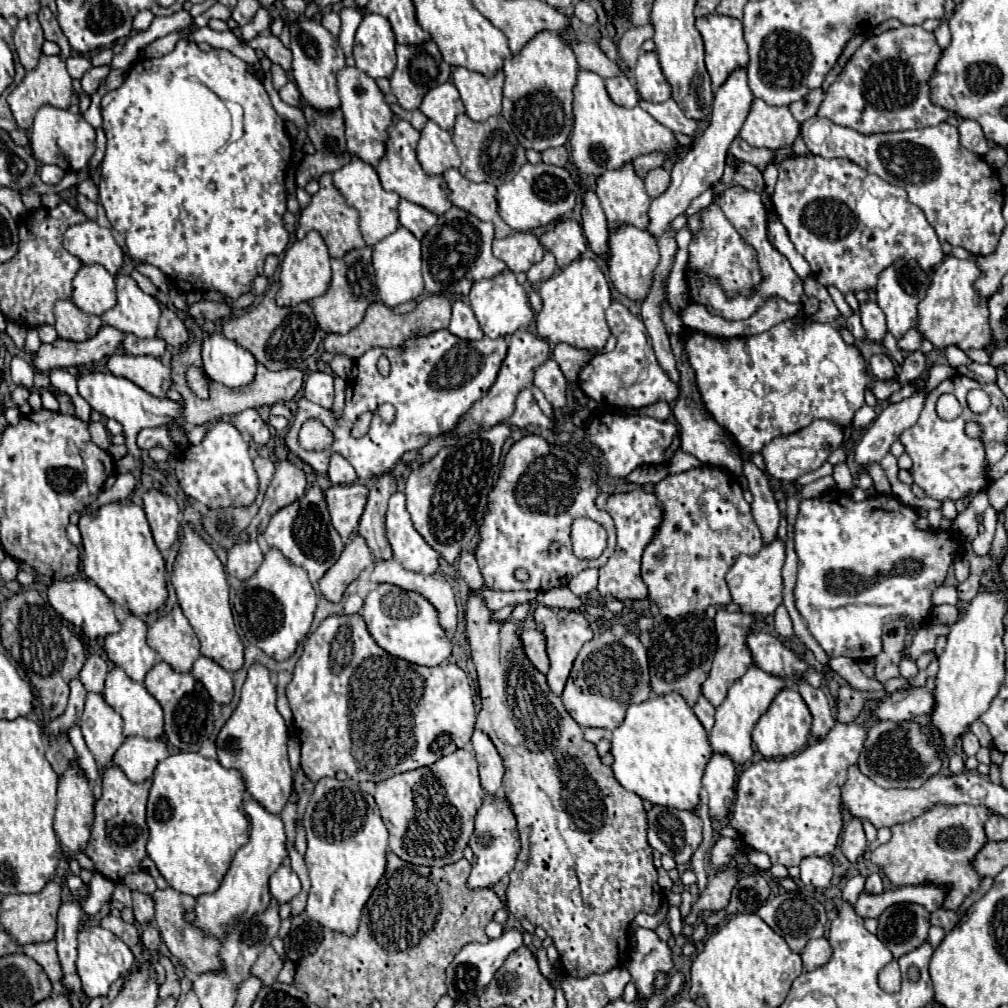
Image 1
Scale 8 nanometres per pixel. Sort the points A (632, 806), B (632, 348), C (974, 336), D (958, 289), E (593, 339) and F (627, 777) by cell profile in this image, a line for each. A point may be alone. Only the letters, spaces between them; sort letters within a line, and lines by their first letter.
A
B
C D
E
F

